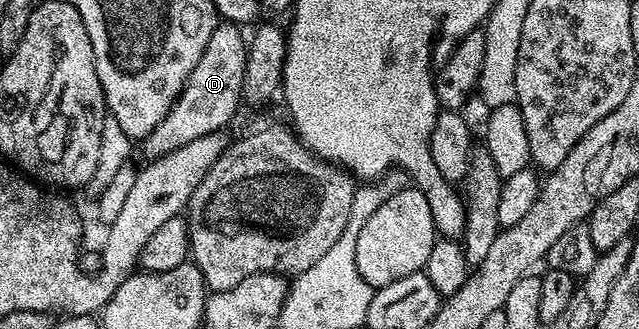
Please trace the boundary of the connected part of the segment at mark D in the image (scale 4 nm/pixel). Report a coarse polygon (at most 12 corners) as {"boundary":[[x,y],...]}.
{"boundary":[[219,21],[147,160],[221,132],[242,103],[248,42]]}

